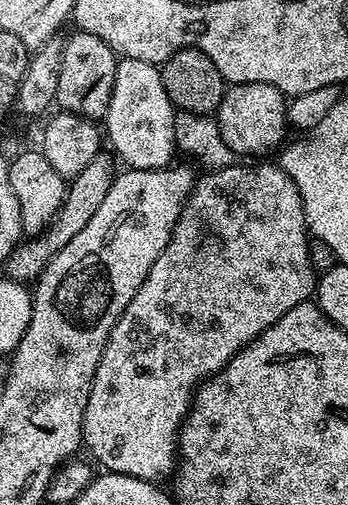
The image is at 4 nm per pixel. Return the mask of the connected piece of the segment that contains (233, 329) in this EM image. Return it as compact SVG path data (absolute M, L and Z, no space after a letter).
M268 161L253 162L256 163L253 167L235 165L209 170L197 178L196 186L192 188L191 195L184 202L180 220L174 225L166 249L158 257L158 261L154 261L146 281L142 281L138 293L134 293L130 305L126 305L126 309L118 317L114 329L108 335L106 345L102 349L102 357L98 361L98 369L94 373L90 397L86 401L84 438L82 440L86 451L88 447L89 453L93 455L91 458L97 464L100 462L104 471L138 477L154 484L167 480L176 469L180 425L184 422L184 416L188 414L188 408L192 406L192 397L196 388L205 379L221 371L240 352L240 348L252 343L263 331L270 329L270 325L274 325L274 321L278 321L283 315L290 313L290 309L294 309L294 305L307 303L313 298L318 282L318 272L312 268L308 252L310 232L308 223L304 220L302 197L294 185L294 181L279 165L275 162L264 162Z

